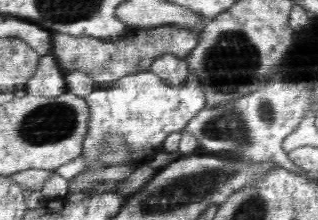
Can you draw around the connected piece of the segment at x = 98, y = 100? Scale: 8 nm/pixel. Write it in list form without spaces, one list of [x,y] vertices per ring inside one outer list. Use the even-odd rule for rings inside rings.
[[[149,70],[127,75],[110,87],[99,87],[87,97],[88,130],[84,139],[82,155],[93,157],[103,151],[103,139],[108,133],[121,133],[125,142],[133,148],[137,159],[148,164],[159,152],[165,137],[173,131],[182,130],[195,115],[206,108],[206,91],[202,79],[193,70],[179,88],[167,85]]]

